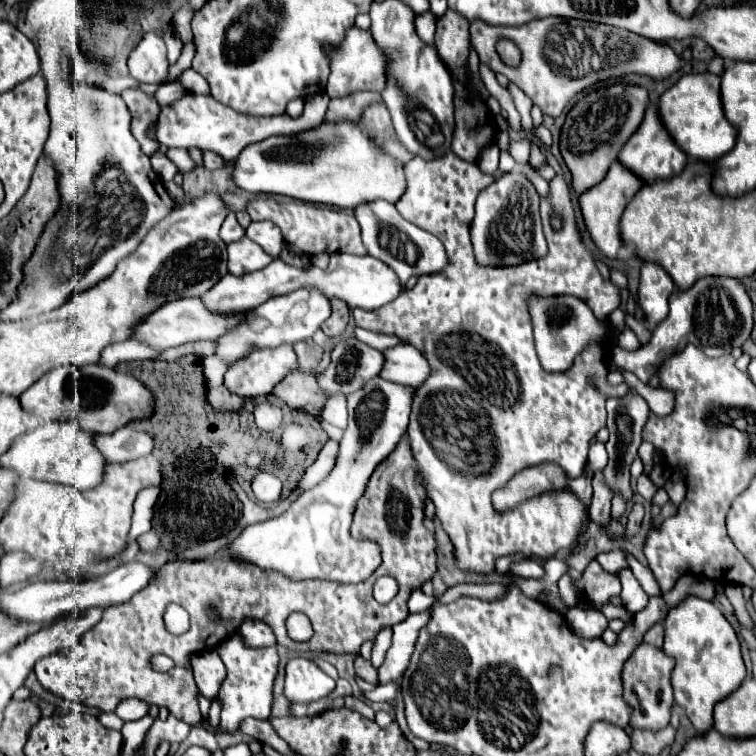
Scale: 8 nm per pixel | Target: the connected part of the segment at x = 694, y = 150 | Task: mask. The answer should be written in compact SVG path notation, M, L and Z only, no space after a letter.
M690 73L690 75L682 75L680 81L674 87L670 87L658 101L658 109L666 129L674 137L676 145L682 151L686 151L690 159L718 161L736 145L738 131L724 115L722 101L718 97L718 87L720 87L718 75Z

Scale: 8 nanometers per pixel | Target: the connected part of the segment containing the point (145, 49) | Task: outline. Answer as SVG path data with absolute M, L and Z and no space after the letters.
M146 33L128 57L128 71L140 83L162 83L168 75L166 45L158 33Z

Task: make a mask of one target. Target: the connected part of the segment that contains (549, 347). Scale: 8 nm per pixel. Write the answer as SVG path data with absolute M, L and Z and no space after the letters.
M550 297L550 299L530 299L530 315L534 321L534 339L536 351L544 371L562 373L568 371L574 363L576 355L586 347L586 343L594 339L602 339L606 335L606 327L596 321L590 309L576 297Z

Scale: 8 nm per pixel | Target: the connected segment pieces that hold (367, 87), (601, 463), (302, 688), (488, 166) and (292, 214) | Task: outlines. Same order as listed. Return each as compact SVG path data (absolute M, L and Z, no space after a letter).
M352 27L346 31L346 39L340 47L330 51L330 79L326 85L326 93L330 97L344 97L354 91L376 91L380 93L386 85L386 55L374 47L374 39L370 31L362 31L358 27Z
M600 441L592 443L590 455L588 455L588 469L590 471L600 471L600 469L606 467L606 461L608 461L608 455L606 455L604 443L600 443Z
M294 657L286 665L284 694L294 703L312 703L328 697L334 685L334 679L310 659Z
M490 145L482 151L482 155L478 159L478 167L484 173L492 173L492 175L498 171L498 147L496 145Z
M254 199L248 203L248 213L252 221L272 221L274 225L278 225L284 241L298 247L308 257L316 253L368 255L360 237L360 225L356 217L344 209L316 207L310 203L278 203L274 199Z

